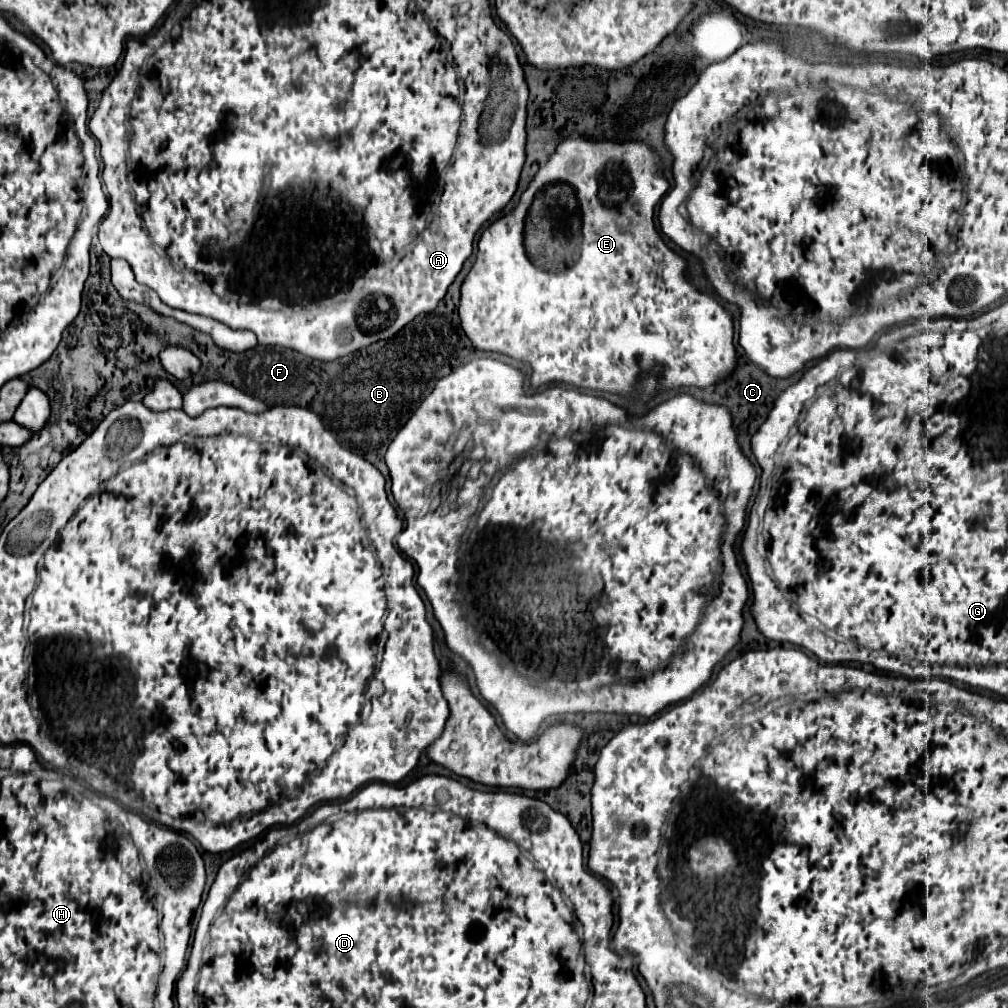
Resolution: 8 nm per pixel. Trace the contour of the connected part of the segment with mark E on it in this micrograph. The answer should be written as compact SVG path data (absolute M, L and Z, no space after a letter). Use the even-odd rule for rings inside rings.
M573 135L571 139L565 139L555 153L549 157L549 163L545 167L541 167L541 171L535 175L535 179L531 181L531 185L527 187L527 191L521 195L519 205L505 217L497 219L495 223L491 223L483 235L479 237L477 243L477 259L467 275L467 279L461 285L461 307L459 307L459 317L461 317L461 327L465 329L467 337L473 341L475 349L483 349L483 351L499 351L505 353L513 359L523 361L525 365L531 367L531 385L539 387L545 383L569 383L569 385L577 385L583 389L593 389L593 391L607 391L607 393L627 393L629 389L635 389L637 383L637 375L645 371L645 367L649 367L649 363L665 363L665 387L709 387L719 379L725 379L733 367L735 367L735 347L733 347L733 321L731 321L731 313L727 313L718 299L712 294L697 289L689 279L685 279L685 261L675 255L659 237L659 233L655 231L655 223L653 223L653 213L655 213L655 205L659 203L659 199L665 195L665 191L669 189L669 183L663 175L657 175L657 157L651 153L651 149L645 143L609 143L609 141L601 141L601 143L591 143L579 135ZM549 183L571 183L581 211L583 211L583 243L581 243L581 257L575 263L575 267L571 267L565 273L547 273L541 271L539 267L533 267L533 263L527 259L525 247L523 247L523 227L525 227L525 215L533 203L533 197L537 195L537 191L541 189L541 185L549 185Z

